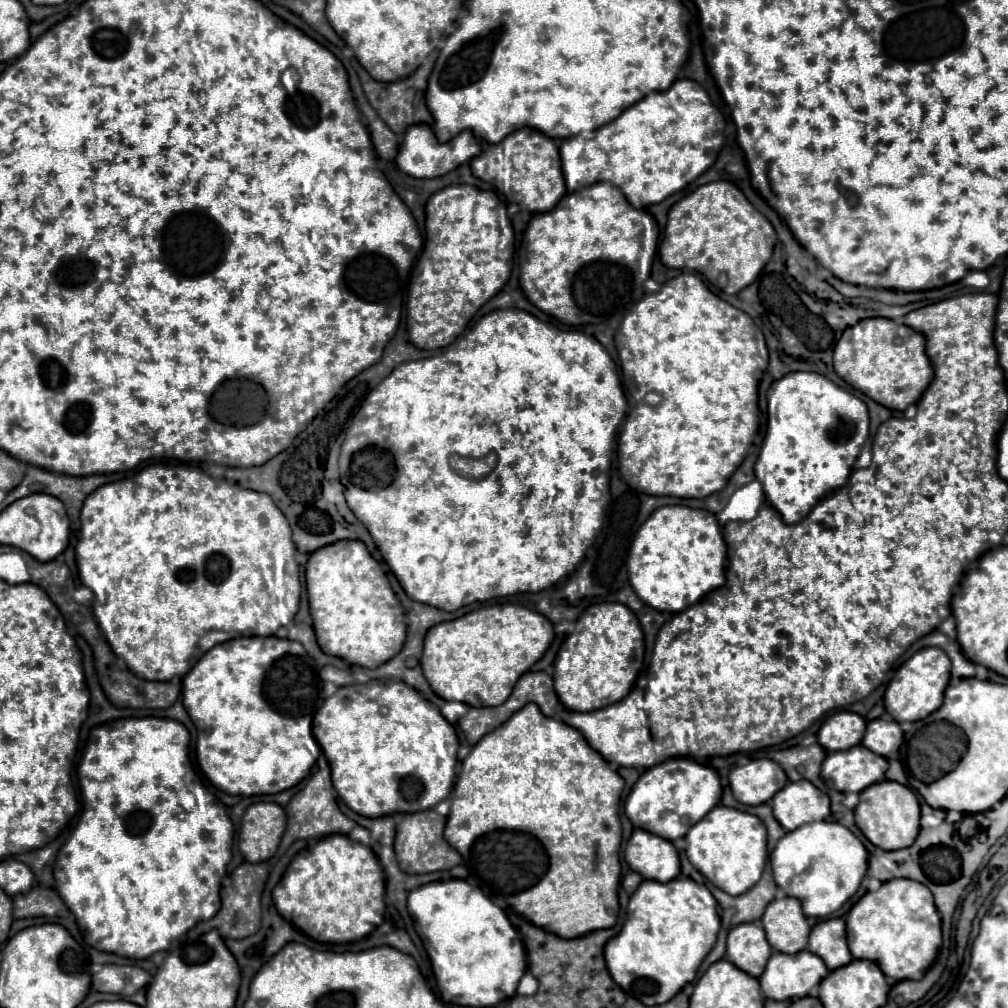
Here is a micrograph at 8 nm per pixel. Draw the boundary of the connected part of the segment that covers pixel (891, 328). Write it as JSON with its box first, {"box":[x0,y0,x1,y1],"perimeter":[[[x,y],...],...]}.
{"box":[833,317,933,411],"perimeter":[[[885,317],[863,319],[857,325],[847,327],[835,345],[833,367],[837,375],[857,391],[865,393],[879,405],[897,411],[917,403],[933,377],[933,369],[925,355],[923,335]]]}

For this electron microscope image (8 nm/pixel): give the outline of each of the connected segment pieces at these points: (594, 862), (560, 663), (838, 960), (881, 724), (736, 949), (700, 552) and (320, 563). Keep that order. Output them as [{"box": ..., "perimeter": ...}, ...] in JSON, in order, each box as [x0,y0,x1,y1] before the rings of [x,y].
[{"box":[445,703,625,939],"perimeter":[[[527,703],[523,709],[513,713],[503,725],[499,725],[491,733],[483,735],[481,741],[471,749],[471,753],[461,763],[459,781],[451,793],[451,813],[447,817],[445,837],[447,837],[447,843],[463,855],[465,867],[477,875],[477,879],[481,881],[481,885],[487,893],[501,895],[507,901],[507,905],[513,907],[519,915],[523,915],[533,925],[537,925],[549,933],[555,933],[557,937],[563,937],[563,939],[583,937],[595,929],[609,929],[617,923],[617,913],[619,913],[617,889],[619,889],[619,877],[621,877],[619,801],[621,801],[623,787],[625,787],[625,781],[619,777],[619,773],[615,773],[607,765],[607,761],[603,761],[603,757],[599,757],[599,753],[595,753],[595,749],[591,749],[587,745],[585,737],[577,729],[565,725],[563,721],[555,721],[555,719],[543,715],[535,703]]]},{"box":[554,603,643,711],"perimeter":[[[623,603],[591,605],[577,619],[575,633],[561,645],[554,664],[554,690],[571,711],[595,711],[621,701],[643,667],[643,631],[637,617]]]},{"box":[809,919,853,969],"perimeter":[[[827,919],[819,921],[809,937],[809,951],[819,955],[827,969],[839,969],[847,965],[853,957],[847,949],[845,939],[845,921],[843,919]]]},{"box":[863,719,903,757],"perimeter":[[[875,719],[867,723],[863,745],[881,757],[889,757],[903,743],[903,731],[895,721]]]},{"box":[725,923,771,977],"perimeter":[[[743,923],[729,931],[725,959],[751,977],[761,977],[771,957],[771,945],[765,939],[763,927],[757,923]]]},{"box":[629,505,725,613],"perimeter":[[[683,505],[661,507],[639,527],[629,559],[629,583],[639,599],[657,611],[681,613],[725,581],[725,541],[717,519]]]},{"box":[305,541,407,669],"perimeter":[[[337,541],[333,545],[325,545],[311,553],[305,565],[305,579],[307,579],[307,595],[309,607],[313,617],[313,629],[317,643],[323,653],[345,659],[351,665],[361,665],[367,669],[375,669],[395,657],[405,643],[407,627],[405,627],[405,613],[399,605],[387,575],[379,567],[379,563],[369,555],[367,547],[361,541]]]}]

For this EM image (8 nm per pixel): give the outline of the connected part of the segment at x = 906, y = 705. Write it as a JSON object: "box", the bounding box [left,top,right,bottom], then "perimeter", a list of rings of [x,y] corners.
{"box":[885,647,951,721],"perimeter":[[[927,647],[917,651],[909,661],[905,661],[893,675],[893,681],[889,683],[885,691],[885,709],[895,721],[919,721],[933,711],[939,709],[943,703],[943,693],[949,683],[949,669],[951,661],[945,655],[945,651],[937,647]]]}

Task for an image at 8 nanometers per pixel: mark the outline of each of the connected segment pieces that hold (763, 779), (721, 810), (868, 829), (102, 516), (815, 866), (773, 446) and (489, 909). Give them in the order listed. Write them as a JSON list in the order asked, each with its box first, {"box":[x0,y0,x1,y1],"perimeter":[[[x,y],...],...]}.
[{"box":[729,759,787,805],"perimeter":[[[751,759],[747,765],[737,765],[731,769],[729,773],[729,783],[731,783],[731,791],[733,797],[743,803],[743,805],[761,805],[771,801],[771,797],[783,789],[783,785],[787,785],[787,775],[785,771],[771,759]]]},{"box":[685,805,767,895],"perimeter":[[[717,805],[699,823],[691,827],[685,837],[689,861],[719,889],[729,895],[741,895],[751,889],[767,861],[767,829],[755,815]]]},{"box":[855,781,919,851],"perimeter":[[[881,781],[881,783],[869,785],[867,789],[863,789],[863,793],[859,793],[859,805],[855,809],[855,823],[875,847],[881,847],[885,851],[913,845],[919,833],[917,795],[909,787],[895,781]]]},{"box":[75,464,301,681],"perimeter":[[[151,464],[143,471],[135,473],[131,479],[121,479],[95,489],[85,499],[80,523],[78,543],[75,547],[79,579],[87,589],[93,591],[93,615],[103,635],[107,637],[111,649],[115,651],[115,655],[123,657],[129,671],[135,673],[137,677],[143,677],[147,681],[169,681],[173,677],[183,677],[203,657],[203,653],[207,653],[207,649],[235,637],[275,635],[275,631],[287,625],[299,611],[301,581],[299,581],[299,567],[295,561],[295,543],[291,527],[285,515],[279,511],[279,507],[271,501],[267,493],[249,491],[225,479],[213,479],[193,465],[169,467],[169,465]]]},{"box":[771,821,867,919],"perimeter":[[[817,821],[785,833],[771,853],[771,869],[775,883],[787,897],[795,897],[803,905],[807,917],[825,919],[845,901],[849,901],[867,871],[865,845],[837,821]]]},{"box":[755,371,869,523],"perimeter":[[[795,371],[779,381],[773,381],[767,391],[767,401],[769,401],[767,435],[759,459],[755,463],[755,475],[763,483],[765,497],[771,501],[775,509],[779,509],[779,513],[783,513],[783,521],[795,523],[807,517],[807,513],[817,505],[817,501],[825,493],[843,487],[849,481],[861,445],[869,437],[869,413],[867,405],[859,397],[835,385],[827,377],[807,371]]]},{"box":[407,879,527,1007],"perimeter":[[[463,879],[435,881],[411,891],[407,899],[407,909],[415,919],[415,931],[419,933],[431,959],[437,987],[445,1003],[467,1007],[495,1007],[497,1003],[515,995],[519,979],[527,971],[525,949],[503,909],[499,909],[489,897],[485,897],[481,889],[471,887]]]}]

